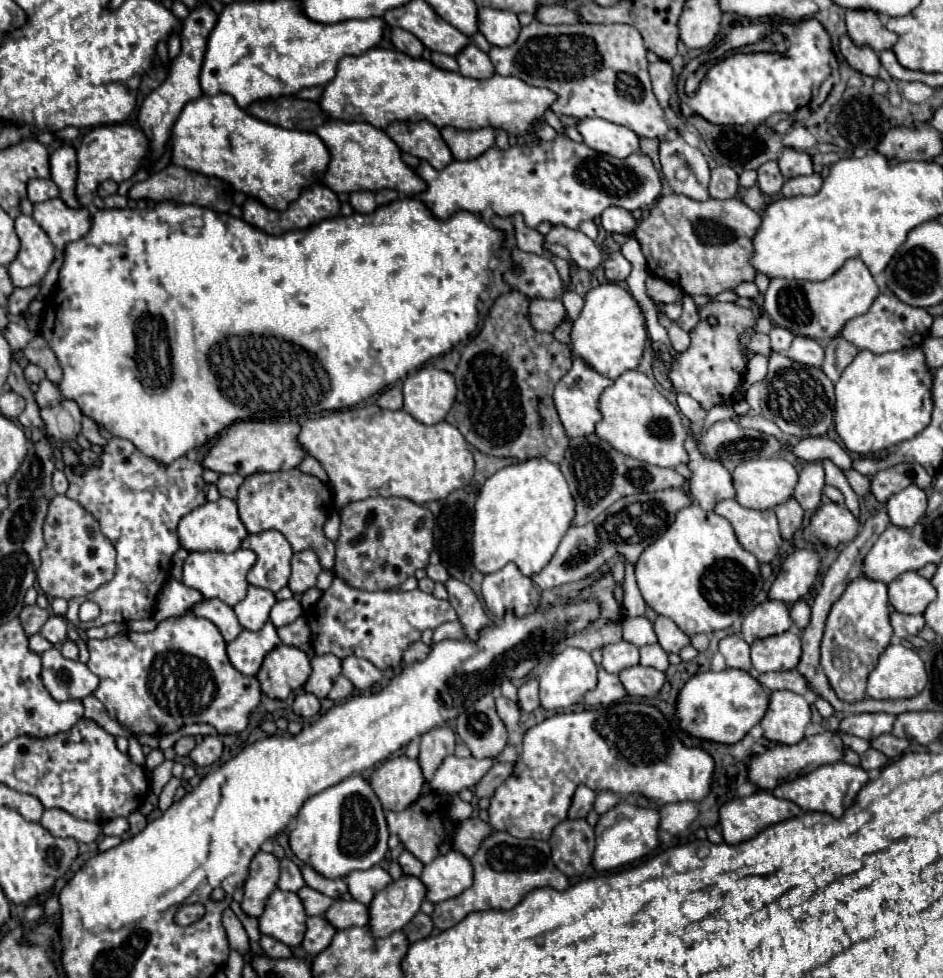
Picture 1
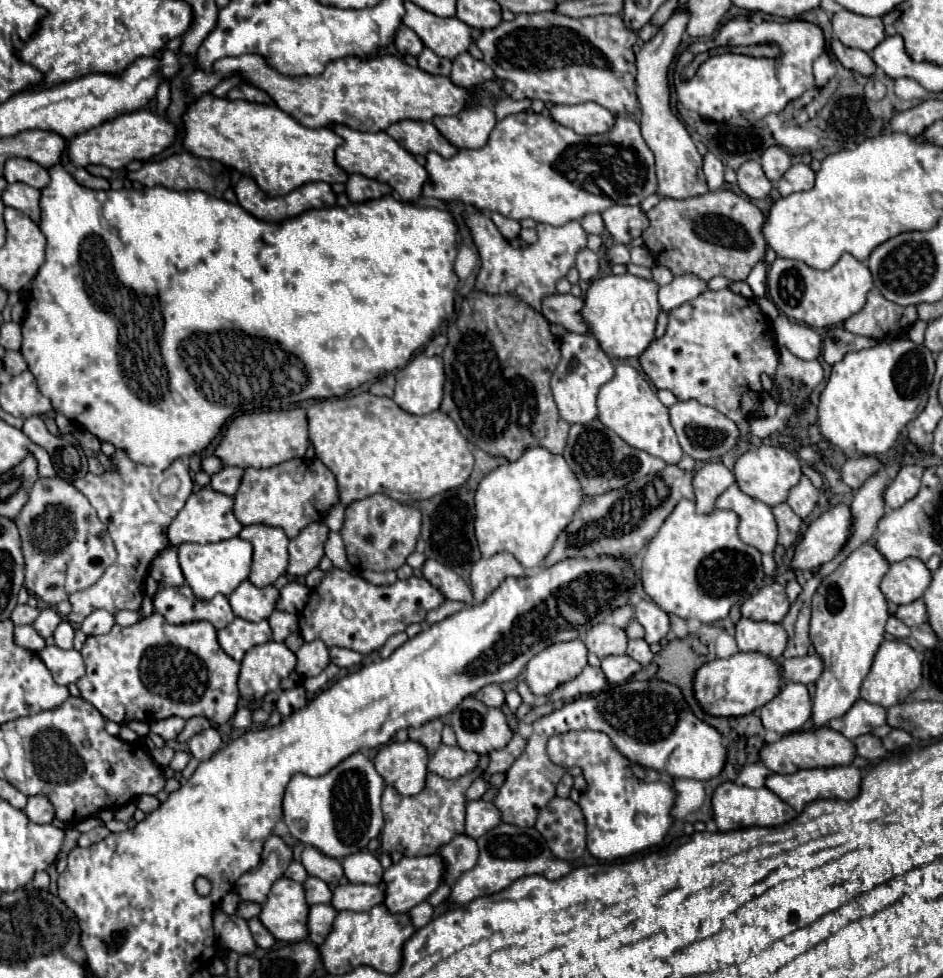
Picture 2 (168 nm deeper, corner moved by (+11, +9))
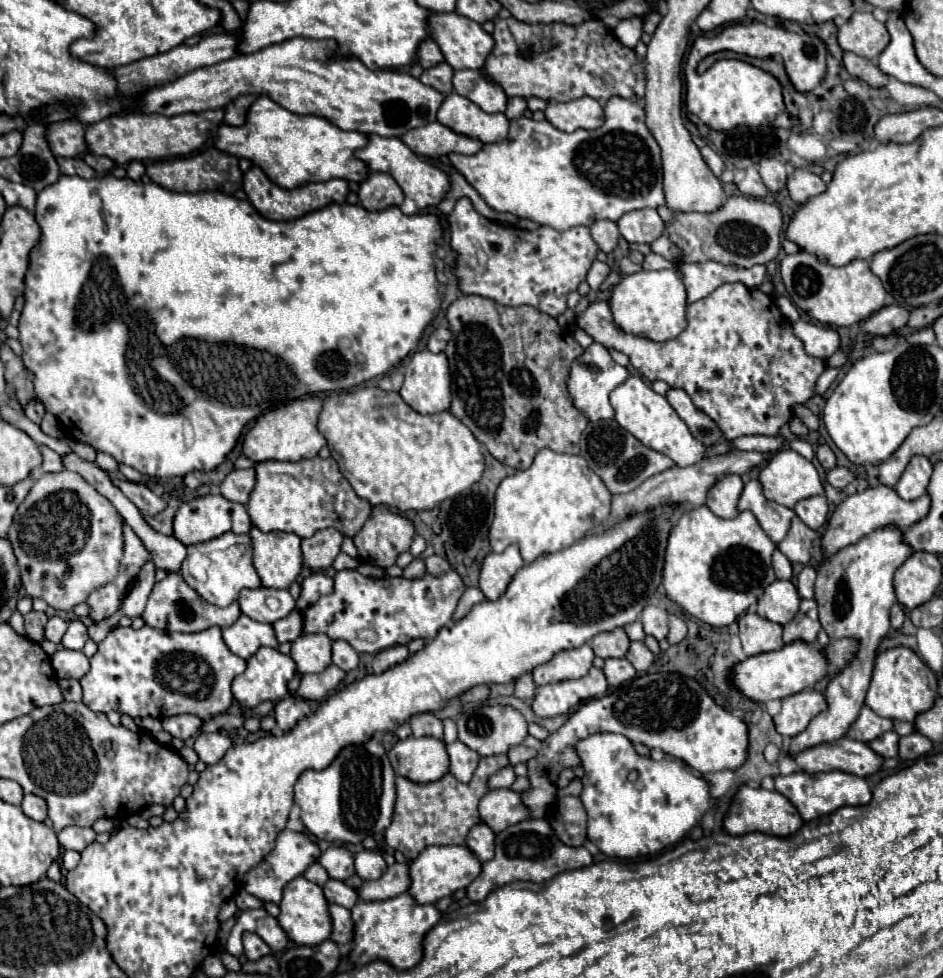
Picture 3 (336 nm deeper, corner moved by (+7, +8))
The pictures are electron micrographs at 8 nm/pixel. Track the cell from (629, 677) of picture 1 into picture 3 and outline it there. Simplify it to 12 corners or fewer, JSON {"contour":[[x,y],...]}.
{"contour":[[608,658],[604,676],[610,688],[618,688],[636,676],[626,658]]}

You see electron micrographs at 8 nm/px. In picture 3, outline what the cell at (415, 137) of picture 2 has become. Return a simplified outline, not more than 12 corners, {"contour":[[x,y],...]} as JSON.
{"contour":[[440,122],[414,128],[402,142],[418,156],[476,154],[482,142]]}

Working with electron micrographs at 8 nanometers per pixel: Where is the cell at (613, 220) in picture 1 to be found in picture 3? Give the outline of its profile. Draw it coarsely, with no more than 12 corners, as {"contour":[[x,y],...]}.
{"contour":[[654,208],[634,210],[618,220],[620,234],[632,242],[652,244],[664,234]]}

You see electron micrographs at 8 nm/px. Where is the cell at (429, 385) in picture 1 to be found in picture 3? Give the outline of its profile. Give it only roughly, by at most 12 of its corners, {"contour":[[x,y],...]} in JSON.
{"contour":[[444,352],[412,354],[400,396],[420,414],[450,408]]}

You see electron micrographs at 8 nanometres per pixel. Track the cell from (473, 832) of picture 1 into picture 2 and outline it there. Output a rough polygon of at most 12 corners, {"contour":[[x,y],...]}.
{"contour":[[470,801],[466,805],[468,837],[482,837],[500,823],[492,803]]}

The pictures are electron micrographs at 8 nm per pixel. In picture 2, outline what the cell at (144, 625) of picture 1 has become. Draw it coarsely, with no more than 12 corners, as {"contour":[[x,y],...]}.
{"contour":[[138,611],[116,613],[118,625],[134,625],[142,619]]}

